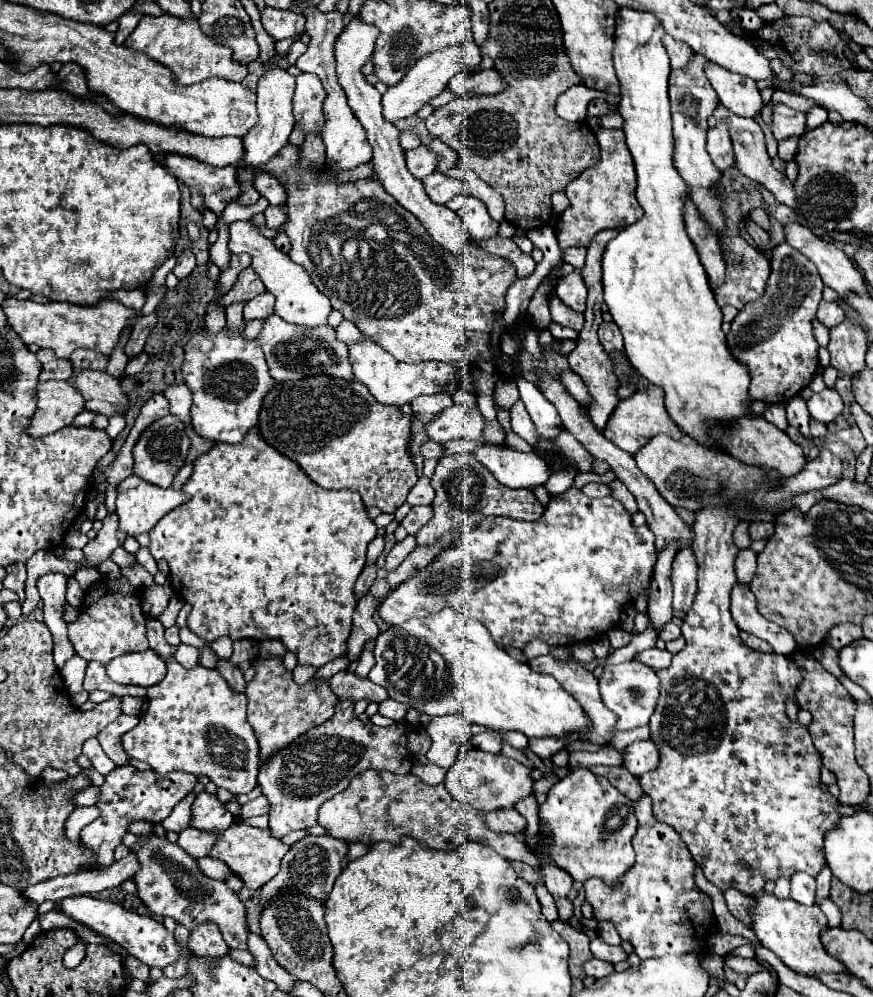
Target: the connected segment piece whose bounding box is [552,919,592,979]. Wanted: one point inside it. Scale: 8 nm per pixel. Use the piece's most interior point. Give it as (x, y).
(579, 951)

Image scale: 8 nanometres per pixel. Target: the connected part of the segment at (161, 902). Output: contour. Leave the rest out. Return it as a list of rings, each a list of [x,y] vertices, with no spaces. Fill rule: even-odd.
[[[152,835],[152,839],[144,847],[132,851],[138,855],[142,865],[142,869],[134,875],[138,897],[154,915],[172,917],[188,929],[194,929],[194,925],[202,921],[214,921],[220,927],[222,937],[230,949],[246,949],[246,909],[238,895],[230,891],[224,881],[214,881],[202,875],[194,857],[190,857],[176,843],[170,843],[156,835]]]

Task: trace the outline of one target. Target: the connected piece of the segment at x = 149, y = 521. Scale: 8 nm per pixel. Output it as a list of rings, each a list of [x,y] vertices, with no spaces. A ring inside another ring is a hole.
[[[130,475],[122,483],[118,483],[116,493],[118,493],[118,497],[116,497],[118,525],[120,525],[120,531],[124,531],[130,537],[138,537],[140,533],[148,533],[164,515],[168,515],[172,509],[176,509],[188,501],[188,497],[182,491],[158,489],[156,485],[144,483],[144,479],[140,479],[136,475]]]

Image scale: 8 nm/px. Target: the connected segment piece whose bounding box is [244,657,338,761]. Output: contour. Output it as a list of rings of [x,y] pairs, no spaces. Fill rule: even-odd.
[[[258,657],[252,667],[256,669],[256,675],[244,691],[248,697],[248,723],[256,733],[260,759],[266,761],[270,755],[276,755],[276,751],[288,747],[306,731],[328,721],[334,715],[338,697],[330,691],[330,683],[326,679],[314,677],[308,683],[298,685],[292,679],[292,671],[284,669],[280,657]]]

